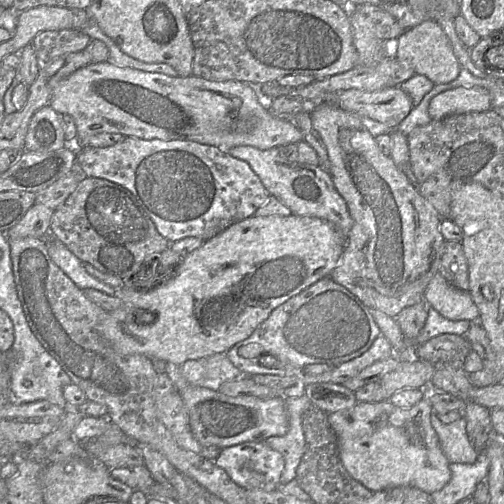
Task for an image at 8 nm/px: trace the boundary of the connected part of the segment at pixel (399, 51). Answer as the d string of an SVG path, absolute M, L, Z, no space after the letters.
M425 20L404 31L393 43L392 49L387 49L386 57L395 57L409 65L416 74L426 76L434 84L447 84L454 81L462 68L453 52L449 38L434 20Z

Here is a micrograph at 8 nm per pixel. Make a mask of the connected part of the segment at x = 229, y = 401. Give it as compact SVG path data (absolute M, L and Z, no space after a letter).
M164 362L164 372L183 398L190 416L193 437L202 446L223 449L244 442L264 441L272 436L284 436L289 430L285 397L276 396L270 399L251 396L230 397L219 391L193 386L182 375L180 366L171 362Z

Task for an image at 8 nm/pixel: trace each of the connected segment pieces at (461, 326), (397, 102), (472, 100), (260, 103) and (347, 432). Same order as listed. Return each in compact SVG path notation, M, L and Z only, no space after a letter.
M429 307L425 324L416 339L412 342L408 342L408 350L413 356L413 351L415 351L419 345L422 345L431 338L441 334L465 336L470 327L470 323L471 322L468 320L448 320L435 309Z
M400 87L376 91L352 89L332 96L344 111L376 120L391 129L397 128L413 108L410 96Z
M457 87L443 91L432 98L428 113L432 120L465 114L487 112L492 109L489 92L481 87Z
M110 62L90 63L79 68L66 78L60 80L56 86L52 88L49 104L55 111L61 115L70 115L77 127L78 144L80 148L90 146L90 139L100 133L121 134L124 137L135 137L144 140L160 139L163 141L171 140L190 140L204 145L215 146L221 151L228 151L236 146L252 146L260 150L268 150L274 147L283 147L289 143L295 143L303 140L303 135L296 124L289 117L280 117L271 112L269 104L260 97L256 86L240 81L211 81L193 74L188 77L168 76L161 73L150 73L129 67L118 67Z
M428 397L411 408L397 407L387 400L357 402L349 410L328 414L328 421L337 435L339 456L348 474L371 491L381 491L399 486L413 486L429 494L441 490L451 478L449 461L441 449L438 435L430 417L433 413Z

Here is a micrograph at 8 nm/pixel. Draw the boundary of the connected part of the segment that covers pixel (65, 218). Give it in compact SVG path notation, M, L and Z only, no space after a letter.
M83 176L73 193L54 212L50 234L83 263L123 280L128 280L141 267L145 266L145 271L148 270L155 265L159 255L170 247L170 242L157 231L151 218L131 192L106 179Z

